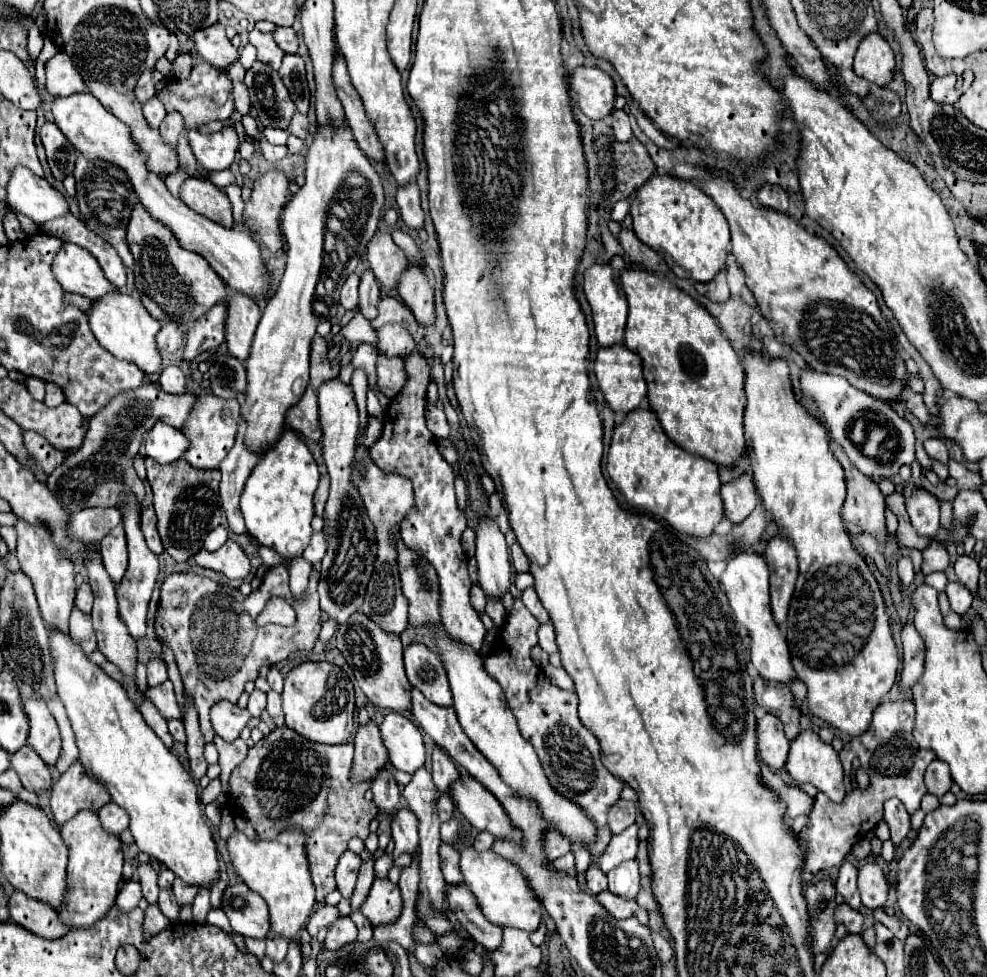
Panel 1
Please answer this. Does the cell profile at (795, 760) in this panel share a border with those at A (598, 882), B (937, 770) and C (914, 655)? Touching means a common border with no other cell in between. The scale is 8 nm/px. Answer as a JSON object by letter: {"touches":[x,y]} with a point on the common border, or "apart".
{"A":"apart","B":"apart","C":"apart"}

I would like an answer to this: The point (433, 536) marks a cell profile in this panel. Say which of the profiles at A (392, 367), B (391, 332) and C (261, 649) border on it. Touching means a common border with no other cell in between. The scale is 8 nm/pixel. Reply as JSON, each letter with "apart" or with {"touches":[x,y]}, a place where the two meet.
{"A":{"touches":[406,378]},"B":{"touches":[409,352]},"C":"apart"}

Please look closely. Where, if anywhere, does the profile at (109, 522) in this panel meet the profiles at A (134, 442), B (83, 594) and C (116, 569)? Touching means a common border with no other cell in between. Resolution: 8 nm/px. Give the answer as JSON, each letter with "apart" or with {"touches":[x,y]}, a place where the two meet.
{"A":{"touches":[95,506]},"B":"apart","C":{"touches":[108,532]}}

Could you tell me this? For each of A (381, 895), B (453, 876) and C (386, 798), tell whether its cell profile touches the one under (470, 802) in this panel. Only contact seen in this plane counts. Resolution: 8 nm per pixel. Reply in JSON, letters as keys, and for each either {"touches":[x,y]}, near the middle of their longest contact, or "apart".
{"A":"apart","B":"apart","C":"apart"}

